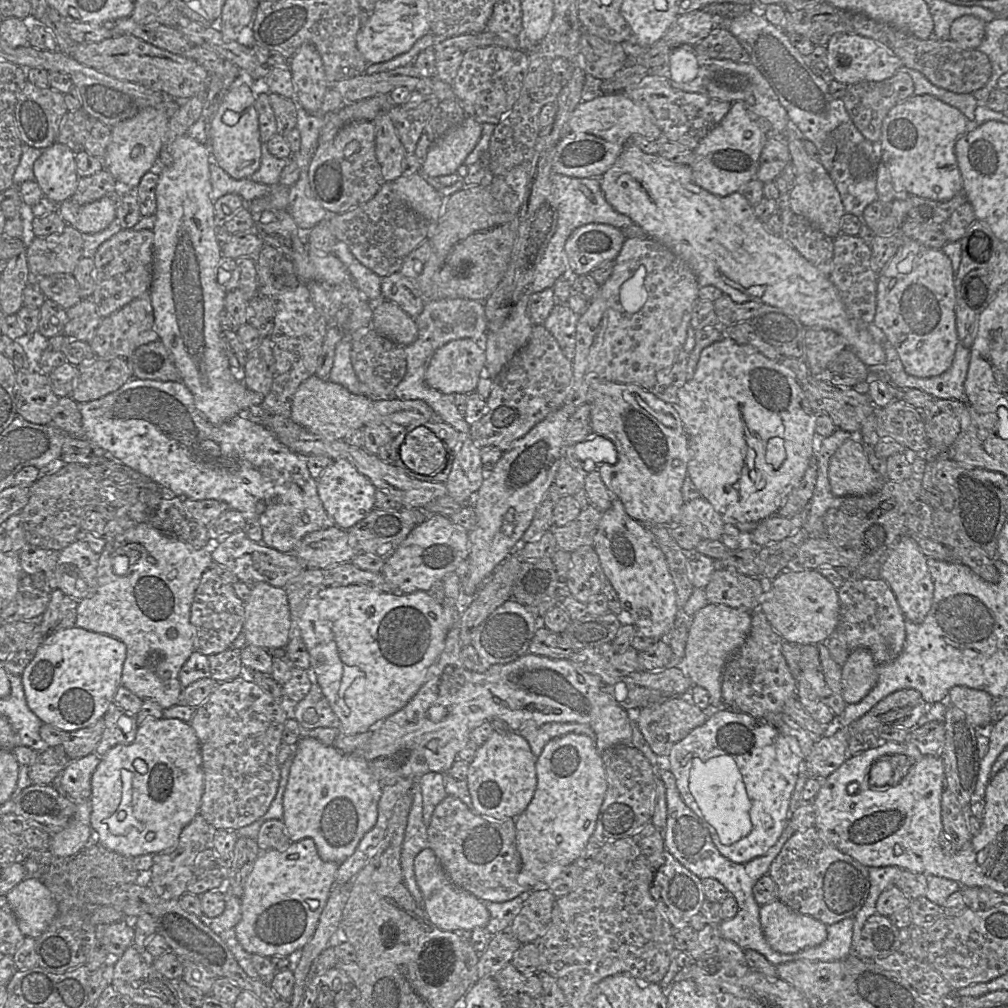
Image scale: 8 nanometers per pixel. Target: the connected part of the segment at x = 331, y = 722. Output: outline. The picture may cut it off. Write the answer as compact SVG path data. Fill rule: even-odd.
M317 682L312 684L306 696L295 704L293 719L299 723L301 730L339 728L339 720Z

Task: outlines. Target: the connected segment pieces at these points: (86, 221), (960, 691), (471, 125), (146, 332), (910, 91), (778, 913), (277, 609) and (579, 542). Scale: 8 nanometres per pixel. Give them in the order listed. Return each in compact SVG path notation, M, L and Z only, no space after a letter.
M118 192L85 205L79 205L67 199L59 205L58 212L67 225L74 227L82 234L97 233L116 218L119 197Z
M956 685L949 691L949 704L962 710L975 728L989 728L994 698L984 690Z
M469 116L437 139L429 148L421 165L421 174L437 178L456 173L476 147L482 124Z
M148 291L111 315L102 318L88 343L97 358L121 357L127 359L138 347L158 339L154 326L151 296Z
M906 68L883 81L866 81L849 85L842 98L844 106L856 128L872 143L879 143L882 124L889 111L898 103L914 95L914 83Z
M779 899L760 906L759 916L767 942L780 953L797 953L819 945L827 937L826 924L791 909Z
M258 582L251 587L249 599L244 602L245 618L243 633L247 644L271 651L285 648L289 642L289 631L292 625L288 597L283 588Z
M593 505L582 509L578 517L562 527L553 527L552 531L559 549L572 553L582 546L592 546L602 513Z

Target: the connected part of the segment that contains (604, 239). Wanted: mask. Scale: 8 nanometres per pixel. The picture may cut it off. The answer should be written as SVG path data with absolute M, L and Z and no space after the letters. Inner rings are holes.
M587 224L575 229L565 243L569 268L576 276L589 275L606 261L615 260L625 241L620 229Z

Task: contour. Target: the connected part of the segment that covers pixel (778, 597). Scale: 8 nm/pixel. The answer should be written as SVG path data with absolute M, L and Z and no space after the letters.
M815 569L784 570L766 585L759 609L783 641L791 644L825 643L839 624L838 591Z

